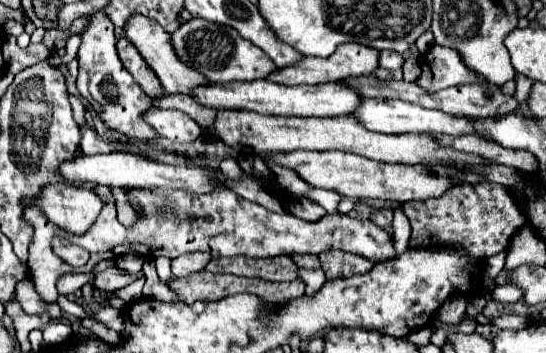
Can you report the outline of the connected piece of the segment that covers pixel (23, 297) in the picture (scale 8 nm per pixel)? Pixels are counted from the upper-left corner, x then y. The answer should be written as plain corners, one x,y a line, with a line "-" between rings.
30,278
20,280
18,284
16,284
16,300
22,304
22,308
24,308
28,314
40,314
40,312
48,310
54,318
60,316
60,306
56,306
56,304
44,304
44,302
40,300
40,296
36,294

